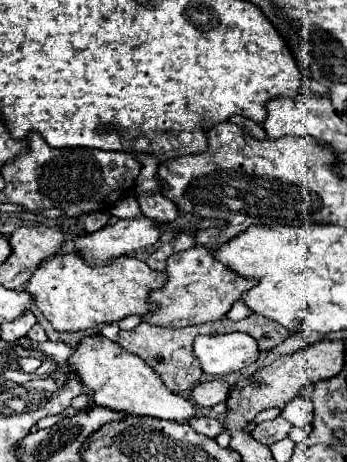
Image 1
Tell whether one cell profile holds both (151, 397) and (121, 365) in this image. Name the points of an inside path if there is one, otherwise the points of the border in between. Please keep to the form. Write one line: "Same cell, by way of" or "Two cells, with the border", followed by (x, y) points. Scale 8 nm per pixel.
Same cell, by way of (138, 382)

